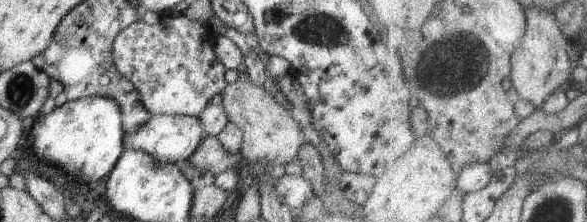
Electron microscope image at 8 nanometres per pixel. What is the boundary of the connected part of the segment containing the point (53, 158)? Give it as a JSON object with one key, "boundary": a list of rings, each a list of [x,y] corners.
{"boundary":[[[93,96],[67,101],[51,114],[38,115],[34,121],[28,138],[29,152],[61,173],[75,176],[77,181],[87,186],[108,176],[125,150],[123,138],[126,133],[121,110],[113,100],[106,97]]]}

